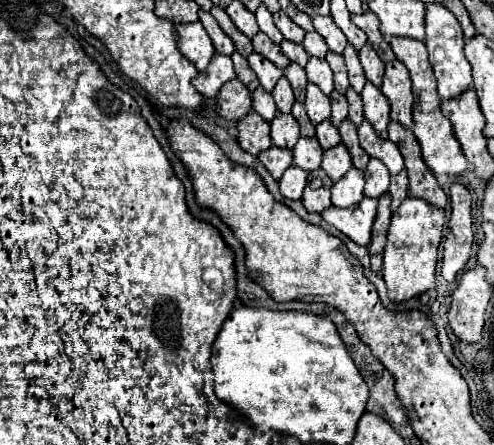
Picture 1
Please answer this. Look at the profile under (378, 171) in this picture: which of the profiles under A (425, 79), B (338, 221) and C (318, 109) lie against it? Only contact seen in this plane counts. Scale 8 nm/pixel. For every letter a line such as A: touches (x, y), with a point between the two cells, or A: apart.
A: apart
B: touches (370, 196)
C: apart

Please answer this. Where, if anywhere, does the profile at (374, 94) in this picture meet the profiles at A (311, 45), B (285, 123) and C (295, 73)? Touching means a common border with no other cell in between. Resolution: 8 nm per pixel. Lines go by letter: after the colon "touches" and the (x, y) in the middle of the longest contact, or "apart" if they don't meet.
A: apart
B: apart
C: apart

